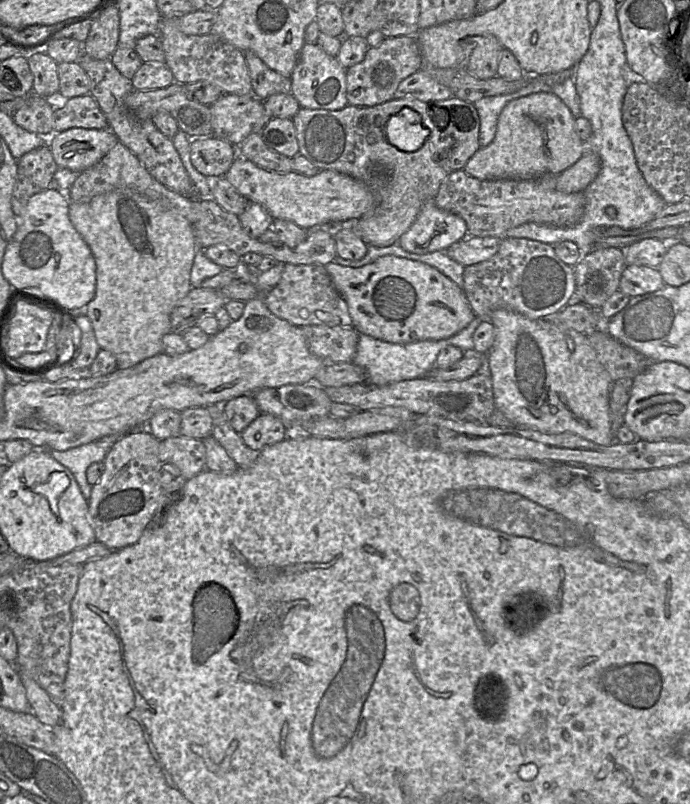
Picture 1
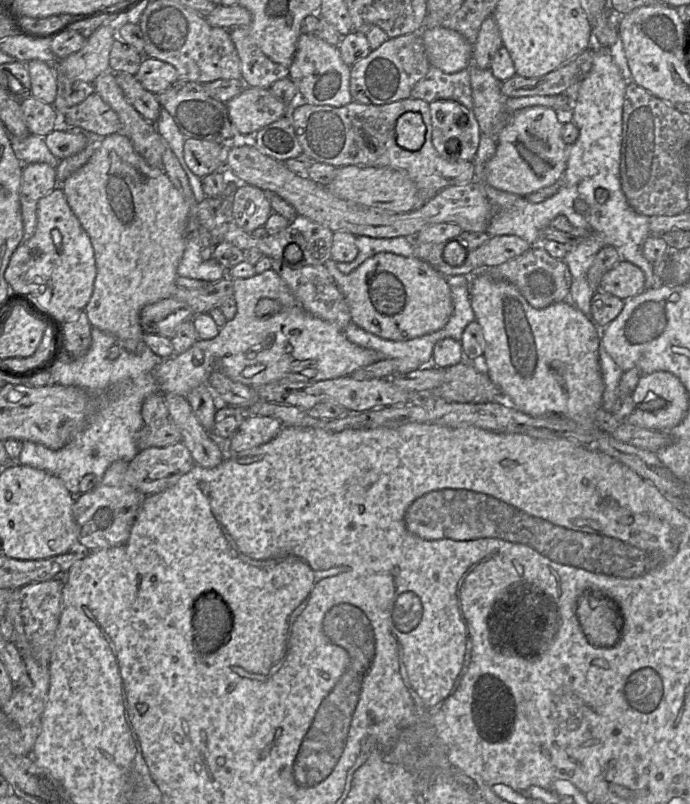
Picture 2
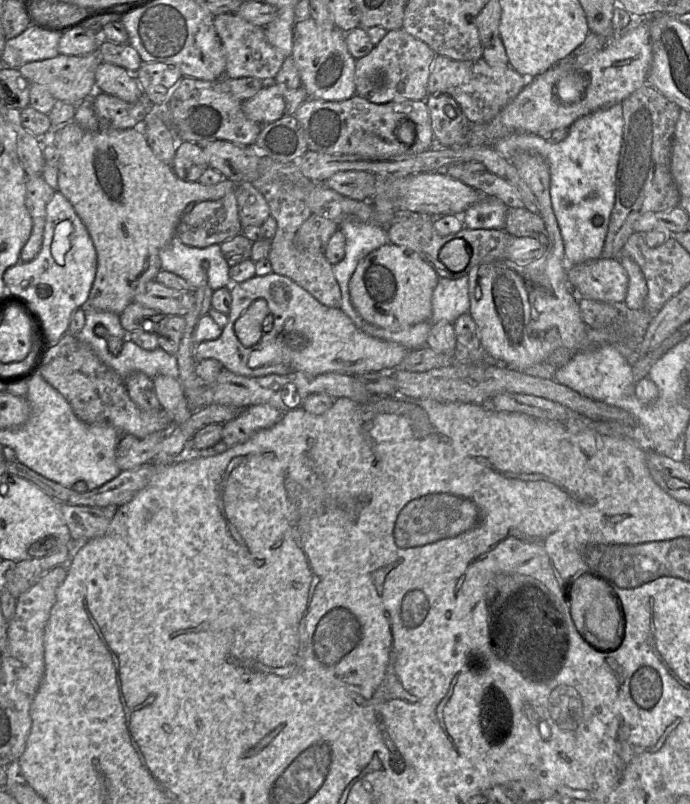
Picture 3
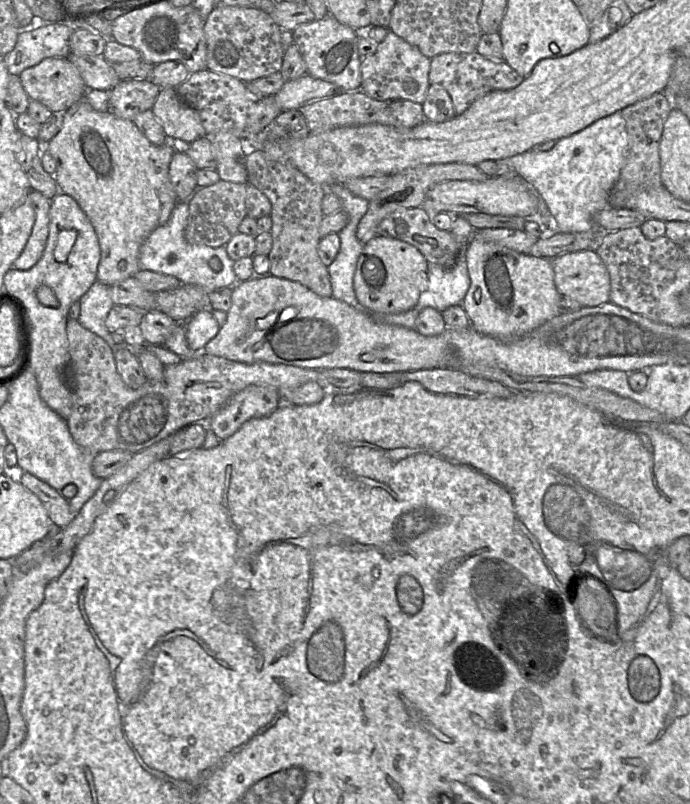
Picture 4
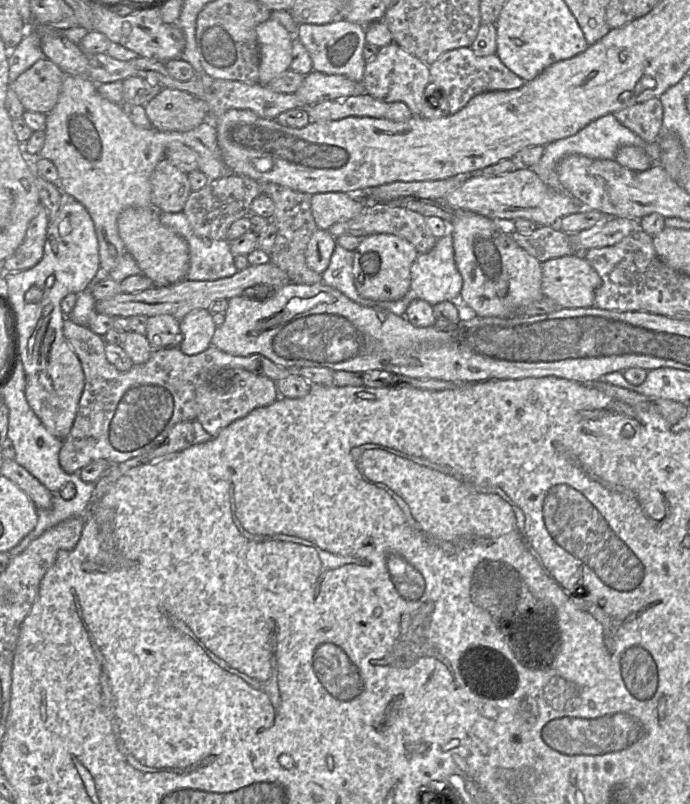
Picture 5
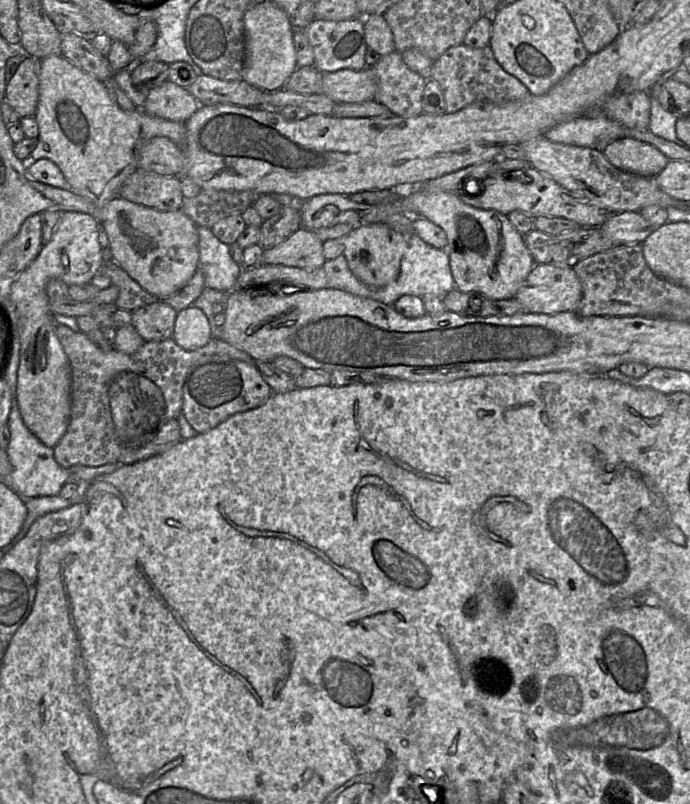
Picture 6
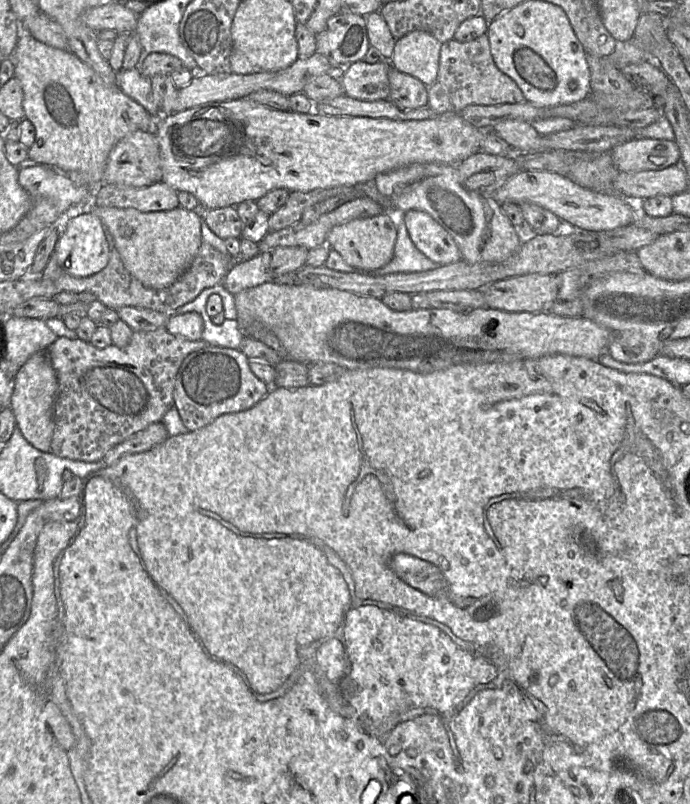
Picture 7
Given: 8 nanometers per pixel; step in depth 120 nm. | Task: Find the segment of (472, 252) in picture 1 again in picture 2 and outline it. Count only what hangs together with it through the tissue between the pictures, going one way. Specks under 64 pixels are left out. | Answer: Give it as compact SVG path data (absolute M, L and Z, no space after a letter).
M492 236L476 249L477 263L480 266L498 266L523 254L531 247L531 244L518 236Z

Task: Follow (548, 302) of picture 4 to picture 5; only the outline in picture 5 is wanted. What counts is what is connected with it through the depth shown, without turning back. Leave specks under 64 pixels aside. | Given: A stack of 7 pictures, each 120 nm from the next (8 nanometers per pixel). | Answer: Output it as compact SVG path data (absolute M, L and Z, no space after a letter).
M453 210L449 225L454 259L463 278L460 299L479 317L511 318L531 302L544 296L541 291L542 265L511 237L512 224L493 220L468 210Z

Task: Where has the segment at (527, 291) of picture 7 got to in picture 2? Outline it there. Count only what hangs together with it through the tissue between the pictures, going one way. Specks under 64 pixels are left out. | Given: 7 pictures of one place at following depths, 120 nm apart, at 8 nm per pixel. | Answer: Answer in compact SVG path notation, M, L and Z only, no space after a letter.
M620 261L603 275L599 291L625 301L643 292L644 286L645 276L642 270L634 264Z

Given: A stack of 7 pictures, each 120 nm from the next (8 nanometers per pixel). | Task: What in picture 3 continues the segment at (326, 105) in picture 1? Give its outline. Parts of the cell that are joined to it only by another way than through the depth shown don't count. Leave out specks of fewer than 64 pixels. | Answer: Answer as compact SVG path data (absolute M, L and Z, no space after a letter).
M311 17L296 21L291 55L300 73L301 85L305 88L309 98L341 101L355 95L355 63L357 59L348 50L345 32L337 27L323 28Z

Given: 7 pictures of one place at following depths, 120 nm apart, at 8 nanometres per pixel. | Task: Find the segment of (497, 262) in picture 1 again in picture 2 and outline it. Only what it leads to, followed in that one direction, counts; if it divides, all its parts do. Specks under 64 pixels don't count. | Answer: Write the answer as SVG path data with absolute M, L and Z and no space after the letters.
M541 245L532 246L523 254L498 266L481 267L470 274L484 273L495 280L504 280L514 285L525 300L536 309L543 309L551 304L568 300L571 275L567 265L551 257Z

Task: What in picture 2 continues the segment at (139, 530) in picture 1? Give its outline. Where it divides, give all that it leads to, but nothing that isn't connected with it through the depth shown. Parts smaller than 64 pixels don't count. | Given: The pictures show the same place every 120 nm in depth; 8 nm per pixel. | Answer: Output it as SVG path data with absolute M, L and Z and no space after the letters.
M123 460L114 461L94 489L75 497L73 515L80 529L80 549L93 551L123 545L128 541L138 511L146 498L126 481L128 465Z

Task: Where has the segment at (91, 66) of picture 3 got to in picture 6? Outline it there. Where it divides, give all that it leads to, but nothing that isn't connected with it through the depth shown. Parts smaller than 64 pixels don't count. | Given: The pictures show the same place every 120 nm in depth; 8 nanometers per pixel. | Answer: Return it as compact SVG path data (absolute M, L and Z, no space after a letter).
M27 56L6 85L5 102L22 117L34 116L39 99L40 60Z

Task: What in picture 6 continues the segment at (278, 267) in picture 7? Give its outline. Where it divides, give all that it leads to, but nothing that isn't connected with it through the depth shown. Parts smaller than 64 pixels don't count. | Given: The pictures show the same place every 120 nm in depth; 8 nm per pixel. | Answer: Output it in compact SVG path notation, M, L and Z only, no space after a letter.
M301 227L278 245L264 249L260 264L316 269L325 262L323 241L314 231Z

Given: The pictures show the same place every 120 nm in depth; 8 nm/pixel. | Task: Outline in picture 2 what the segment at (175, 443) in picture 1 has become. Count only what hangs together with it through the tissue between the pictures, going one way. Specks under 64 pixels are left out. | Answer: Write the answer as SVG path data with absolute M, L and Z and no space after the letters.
M183 442L167 447L150 447L139 452L129 463L125 478L135 490L150 496L172 487L195 465L191 453Z

